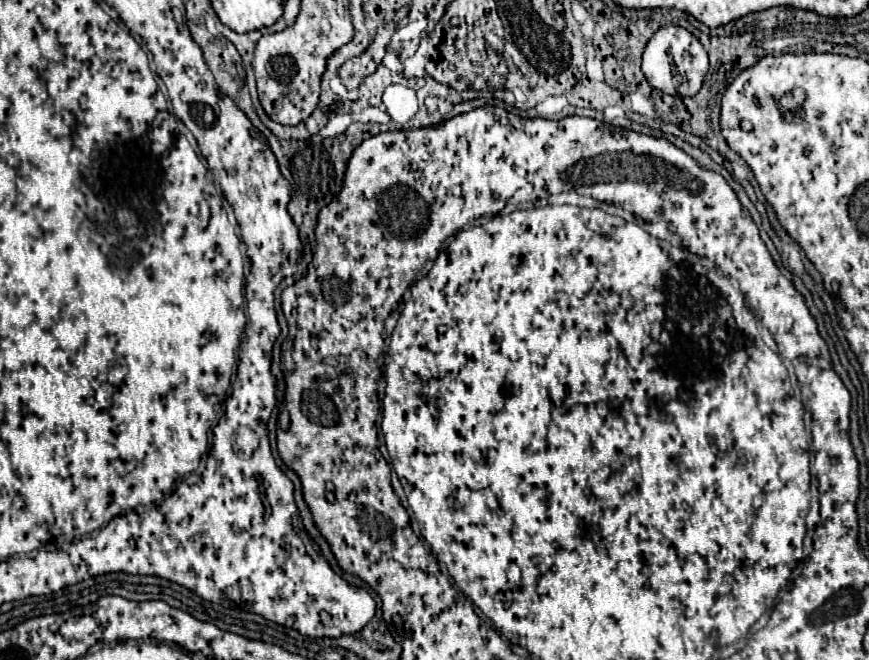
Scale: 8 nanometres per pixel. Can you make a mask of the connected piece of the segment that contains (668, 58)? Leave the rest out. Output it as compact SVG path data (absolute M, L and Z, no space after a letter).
M665 25L659 31L655 31L643 53L643 73L647 81L655 89L669 95L681 95L681 97L695 95L701 89L707 69L709 69L707 51L699 43L699 39L693 37L687 29L677 25Z

